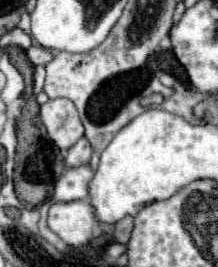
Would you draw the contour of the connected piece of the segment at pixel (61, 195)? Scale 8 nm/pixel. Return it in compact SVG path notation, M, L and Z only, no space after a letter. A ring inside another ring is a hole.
M78 166L66 170L54 186L54 200L56 202L72 202L72 200L86 200L88 198L88 184L94 172L88 166Z

